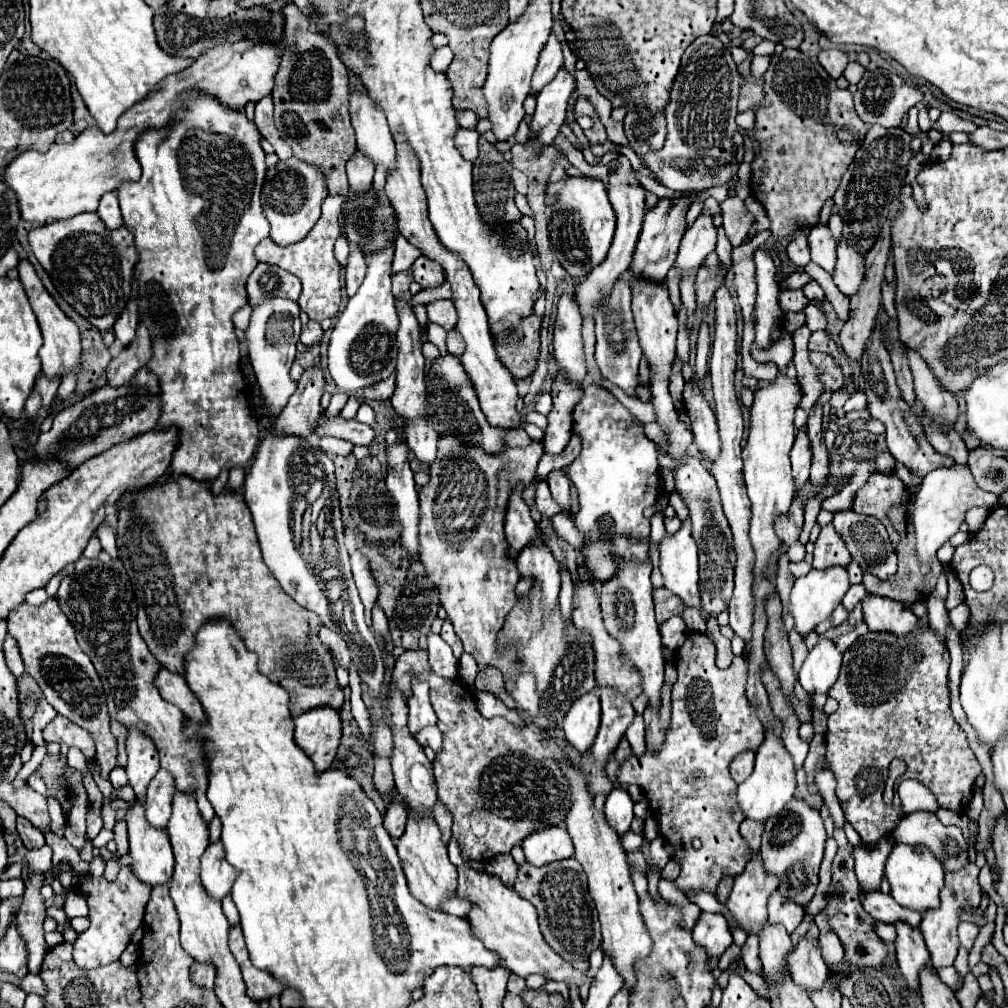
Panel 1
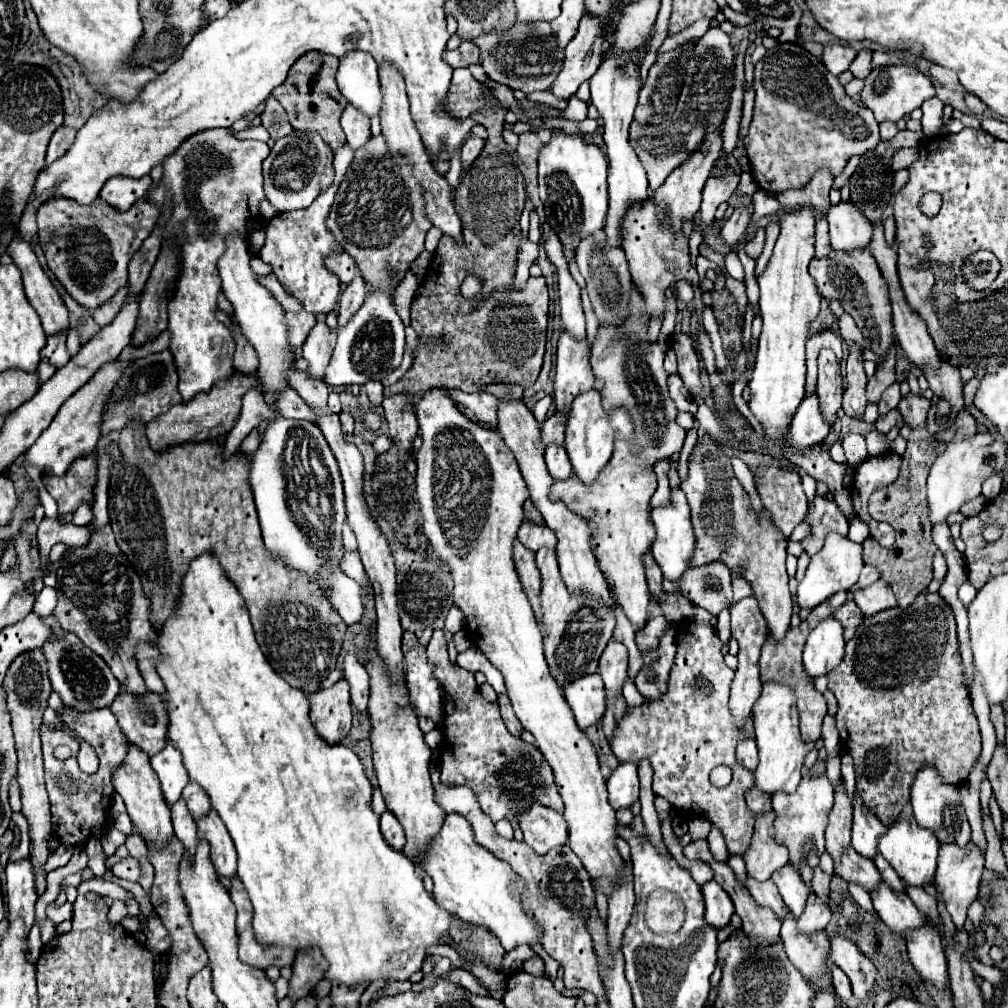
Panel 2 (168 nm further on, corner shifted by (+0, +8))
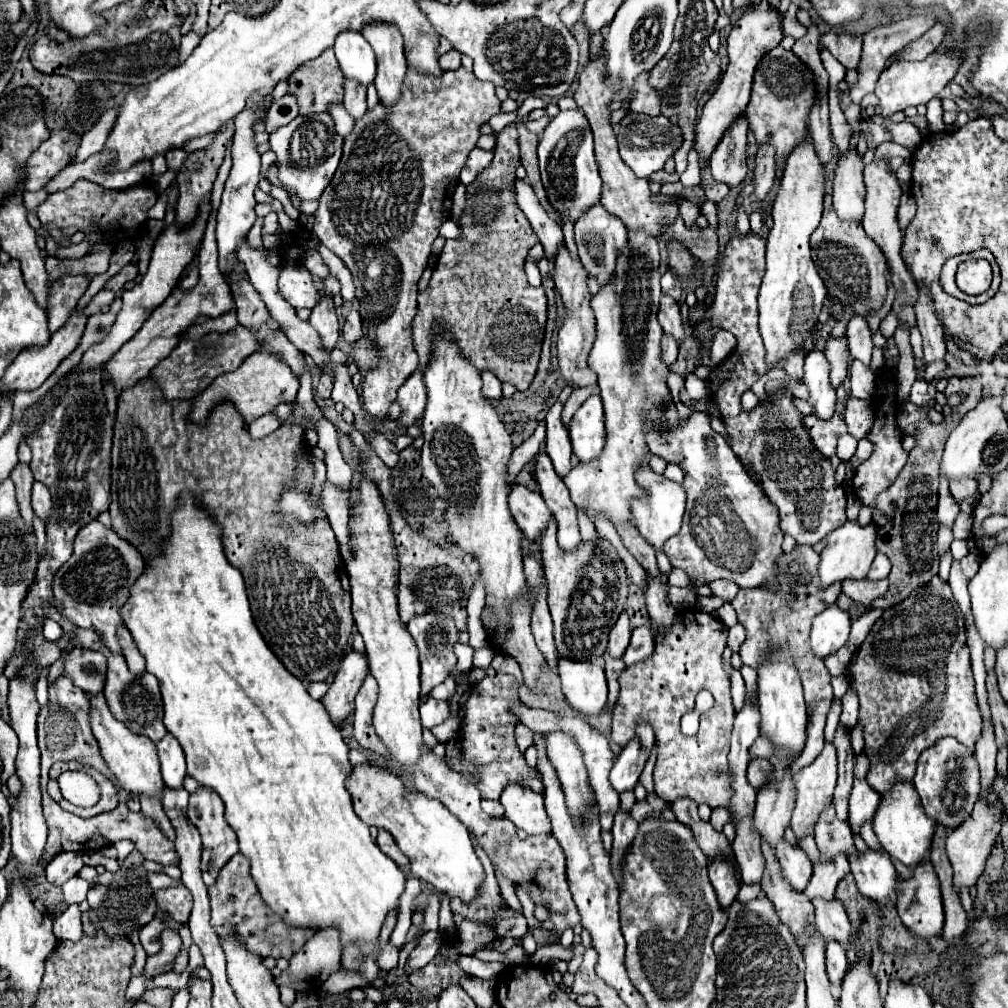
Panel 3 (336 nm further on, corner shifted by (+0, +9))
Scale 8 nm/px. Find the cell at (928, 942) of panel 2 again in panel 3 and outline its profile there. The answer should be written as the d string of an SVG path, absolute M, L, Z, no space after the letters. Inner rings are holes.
M922 861L918 867L914 867L910 879L900 879L896 891L898 891L896 911L902 919L902 923L912 933L916 933L918 937L924 937L924 939L930 939L930 937L942 933L944 909L942 909L942 895L940 895L940 879L930 861Z

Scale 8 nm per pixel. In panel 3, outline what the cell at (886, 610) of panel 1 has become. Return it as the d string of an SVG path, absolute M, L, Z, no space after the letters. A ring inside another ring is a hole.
M844 579L842 581L842 593L850 599L862 603L864 607L870 607L870 603L878 597L882 597L888 591L888 581L870 581L870 579Z

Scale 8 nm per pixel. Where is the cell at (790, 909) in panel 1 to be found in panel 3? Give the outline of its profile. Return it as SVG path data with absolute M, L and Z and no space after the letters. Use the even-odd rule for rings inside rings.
M780 839L776 845L776 857L790 885L796 891L804 891L812 875L812 861L808 859L808 855L800 847L790 845L786 839Z

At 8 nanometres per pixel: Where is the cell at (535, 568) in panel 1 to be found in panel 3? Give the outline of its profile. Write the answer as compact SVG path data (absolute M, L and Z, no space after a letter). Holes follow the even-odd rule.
M514 485L508 495L508 505L514 521L526 535L526 539L538 539L550 521L550 511L538 491L530 491L524 485Z

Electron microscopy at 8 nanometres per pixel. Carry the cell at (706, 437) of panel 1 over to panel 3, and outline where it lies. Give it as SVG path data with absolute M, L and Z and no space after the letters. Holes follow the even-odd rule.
M662 295L660 297L658 321L660 321L664 333L672 335L678 343L682 343L684 327L682 327L682 319L680 319L680 307L678 307L678 303L670 295Z

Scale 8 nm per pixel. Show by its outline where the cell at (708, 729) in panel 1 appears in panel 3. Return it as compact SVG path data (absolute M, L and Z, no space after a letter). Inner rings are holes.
M690 609L676 615L670 627L654 627L654 653L618 675L620 697L614 707L612 741L624 745L634 739L636 721L646 719L654 727L658 739L658 761L654 767L656 795L666 803L678 797L690 797L696 803L714 807L730 807L730 771L728 771L728 745L734 725L734 707L730 699L730 679L722 669L722 653L726 647L728 627L700 609ZM708 689L716 703L708 713L700 715L700 731L694 737L680 733L680 719L694 709L698 691Z

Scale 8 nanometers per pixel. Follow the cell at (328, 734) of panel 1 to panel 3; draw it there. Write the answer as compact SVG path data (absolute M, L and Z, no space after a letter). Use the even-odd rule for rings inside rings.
M352 649L344 657L328 693L322 697L322 703L334 723L340 723L350 715L350 711L354 709L354 697L360 691L366 675L368 675L366 655Z

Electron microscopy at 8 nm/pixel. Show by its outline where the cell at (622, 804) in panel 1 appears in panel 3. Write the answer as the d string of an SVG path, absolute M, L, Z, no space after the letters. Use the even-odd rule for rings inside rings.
M632 739L624 745L622 753L616 757L616 763L610 771L610 783L612 787L622 793L634 789L634 785L640 779L640 773L648 761L648 755L640 743L640 739Z

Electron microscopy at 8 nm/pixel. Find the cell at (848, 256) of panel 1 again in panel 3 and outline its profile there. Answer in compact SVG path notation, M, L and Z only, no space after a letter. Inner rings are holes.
M848 149L834 169L834 209L840 219L860 221L864 215L864 181L862 181L862 155Z

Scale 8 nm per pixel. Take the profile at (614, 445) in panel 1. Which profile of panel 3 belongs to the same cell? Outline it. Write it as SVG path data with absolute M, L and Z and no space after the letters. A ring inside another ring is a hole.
M594 395L584 401L570 421L570 439L574 455L580 461L590 461L602 453L604 447L604 411L600 395Z

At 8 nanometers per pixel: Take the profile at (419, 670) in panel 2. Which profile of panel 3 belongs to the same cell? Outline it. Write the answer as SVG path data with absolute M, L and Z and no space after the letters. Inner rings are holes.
M428 611L426 615L416 615L408 621L408 631L412 633L414 641L416 641L416 647L420 651L420 667L422 667L422 673L420 673L420 683L422 683L422 695L428 695L436 685L440 685L450 669L456 665L456 655L454 655L454 645L458 641L458 635L460 635L460 629L456 627L454 619L448 617L448 615L442 615L442 613L432 613Z

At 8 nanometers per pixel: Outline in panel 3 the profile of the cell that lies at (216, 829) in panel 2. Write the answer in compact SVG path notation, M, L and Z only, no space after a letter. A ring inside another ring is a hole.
M198 787L190 793L188 819L200 831L204 849L210 851L210 875L217 878L226 861L238 853L238 839L224 819L224 803L212 789Z

